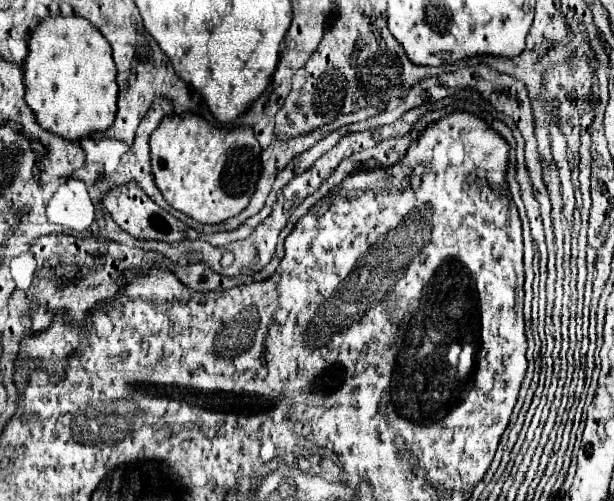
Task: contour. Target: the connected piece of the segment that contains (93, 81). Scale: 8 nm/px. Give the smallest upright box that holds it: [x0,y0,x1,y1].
[24,16,118,140]

